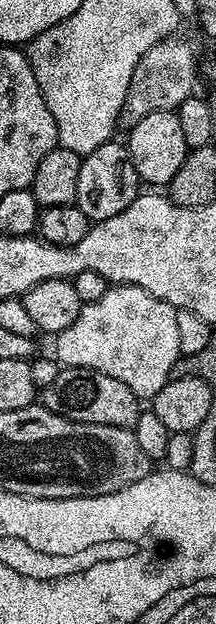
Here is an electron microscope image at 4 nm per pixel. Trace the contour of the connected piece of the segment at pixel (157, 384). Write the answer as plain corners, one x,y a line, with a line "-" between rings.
112,284
101,299
86,302
77,319
65,327
65,331
61,331
54,341
53,353
60,366
95,369
99,373
113,375
113,379
121,379
121,383
125,383
125,387
129,387
133,395
140,399
154,399
157,391
161,391
161,387
171,380
175,364
181,356
177,339
177,310
136,285

